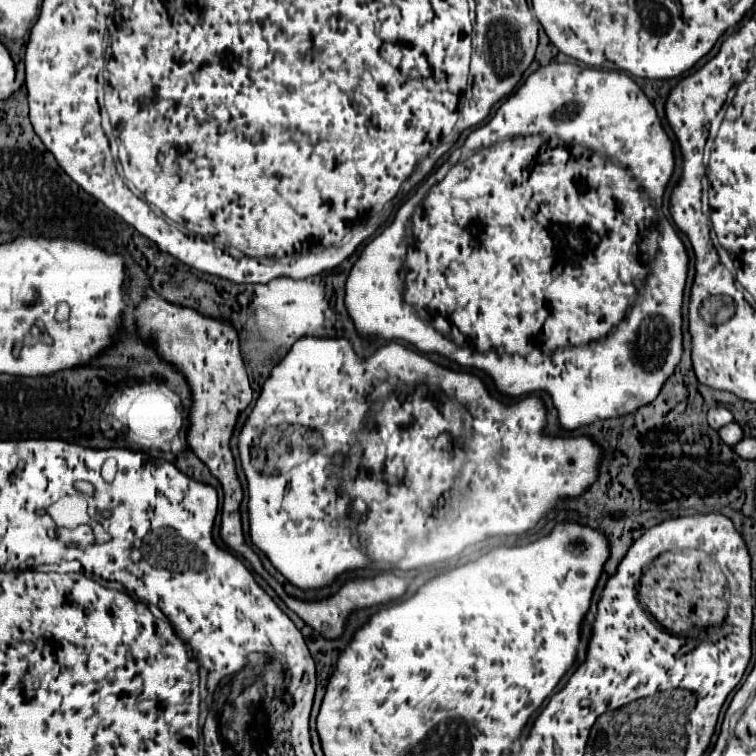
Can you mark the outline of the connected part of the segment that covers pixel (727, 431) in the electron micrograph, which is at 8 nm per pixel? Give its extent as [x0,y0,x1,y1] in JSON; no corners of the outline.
[719,423,743,447]

